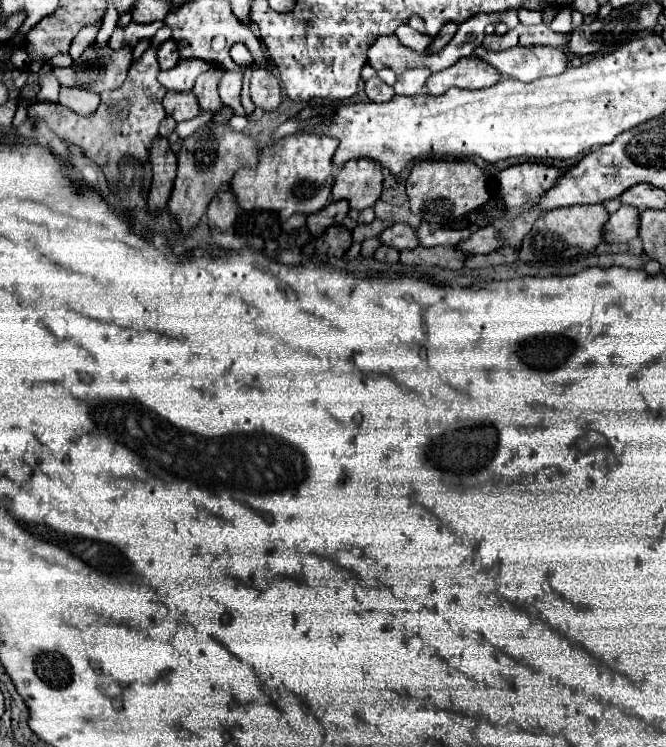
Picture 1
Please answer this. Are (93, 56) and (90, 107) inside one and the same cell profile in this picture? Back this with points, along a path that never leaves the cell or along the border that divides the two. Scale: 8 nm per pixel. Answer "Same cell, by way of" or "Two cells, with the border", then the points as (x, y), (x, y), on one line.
Two cells, with the border (61, 86), (85, 89), (86, 91), (91, 91), (92, 93), (99, 94)

